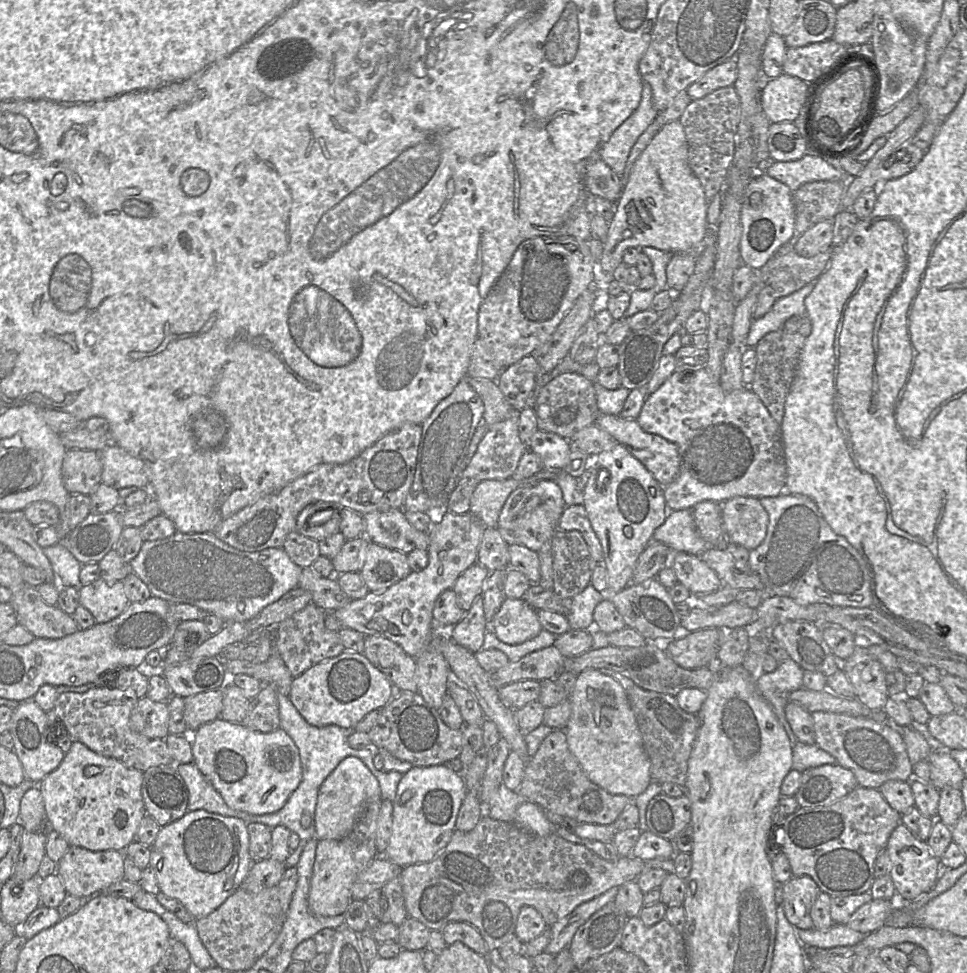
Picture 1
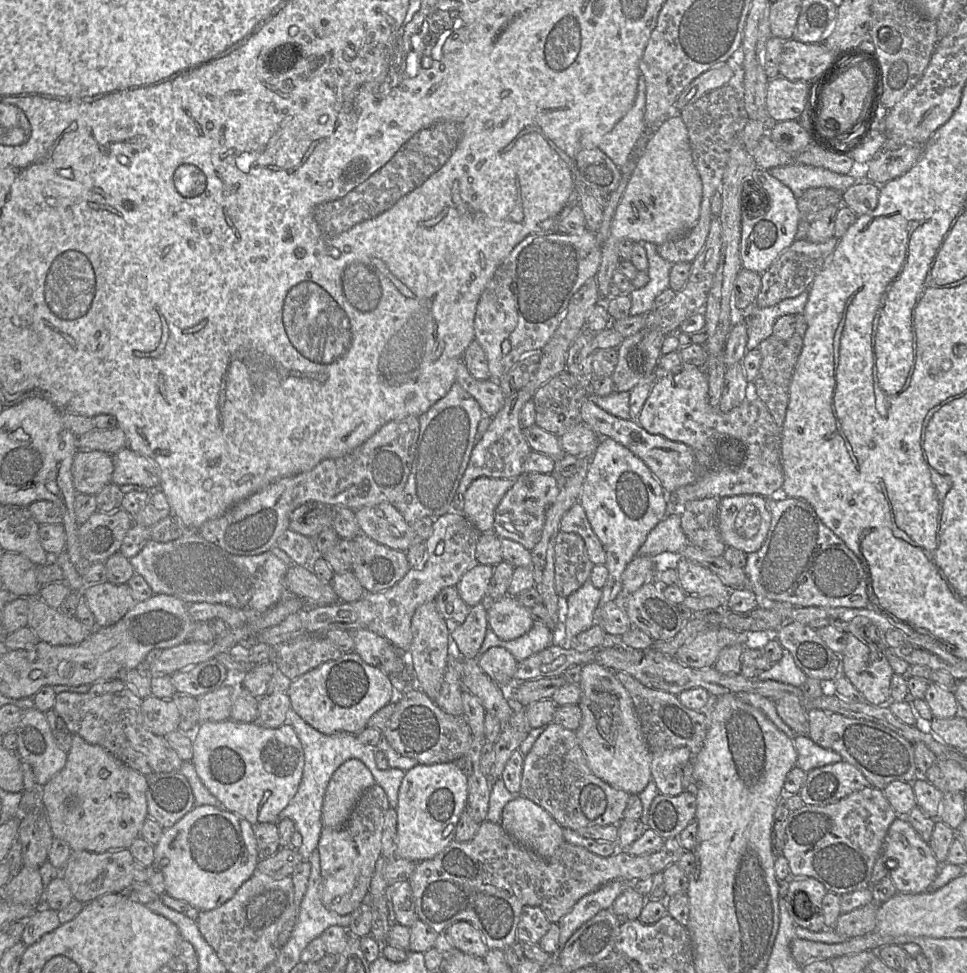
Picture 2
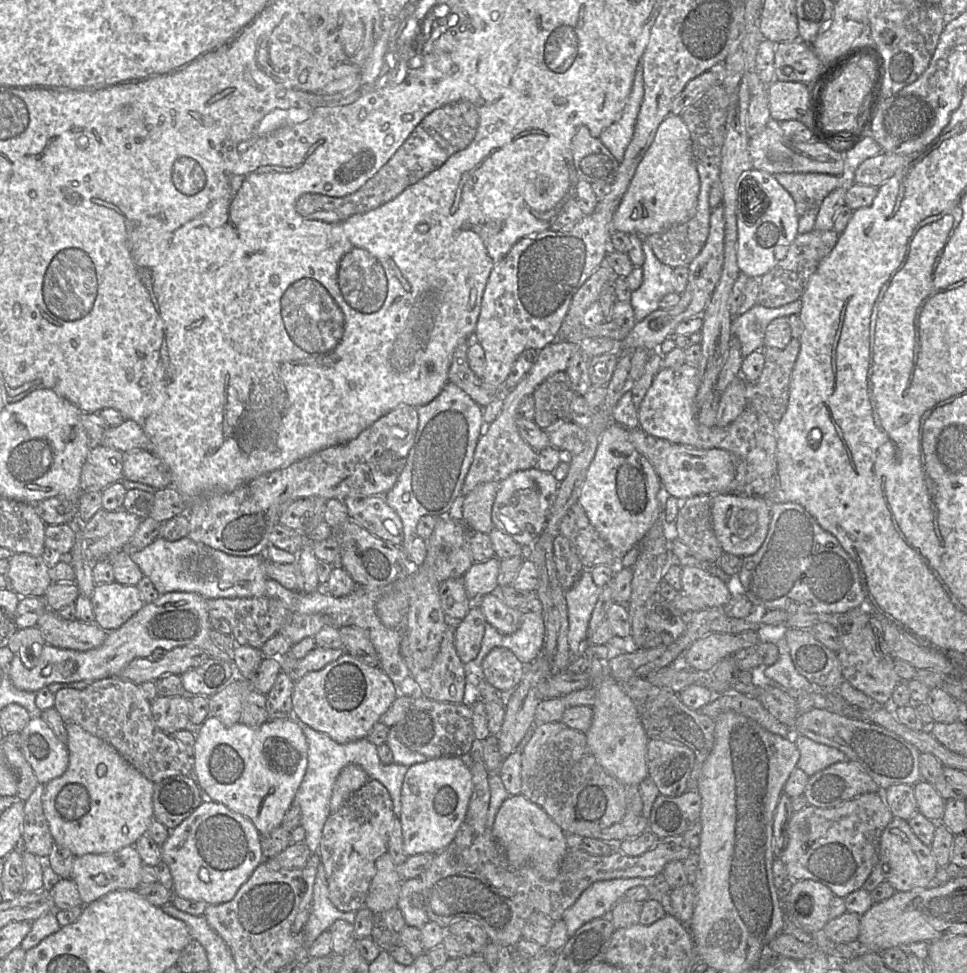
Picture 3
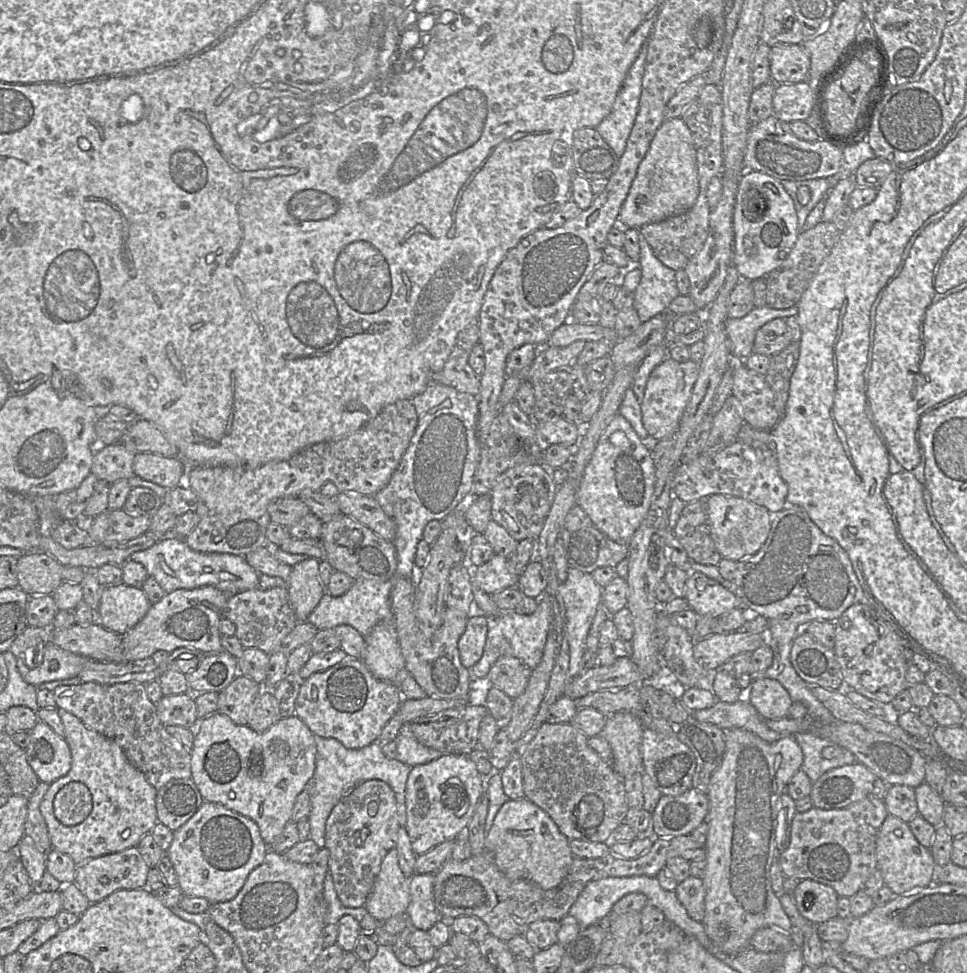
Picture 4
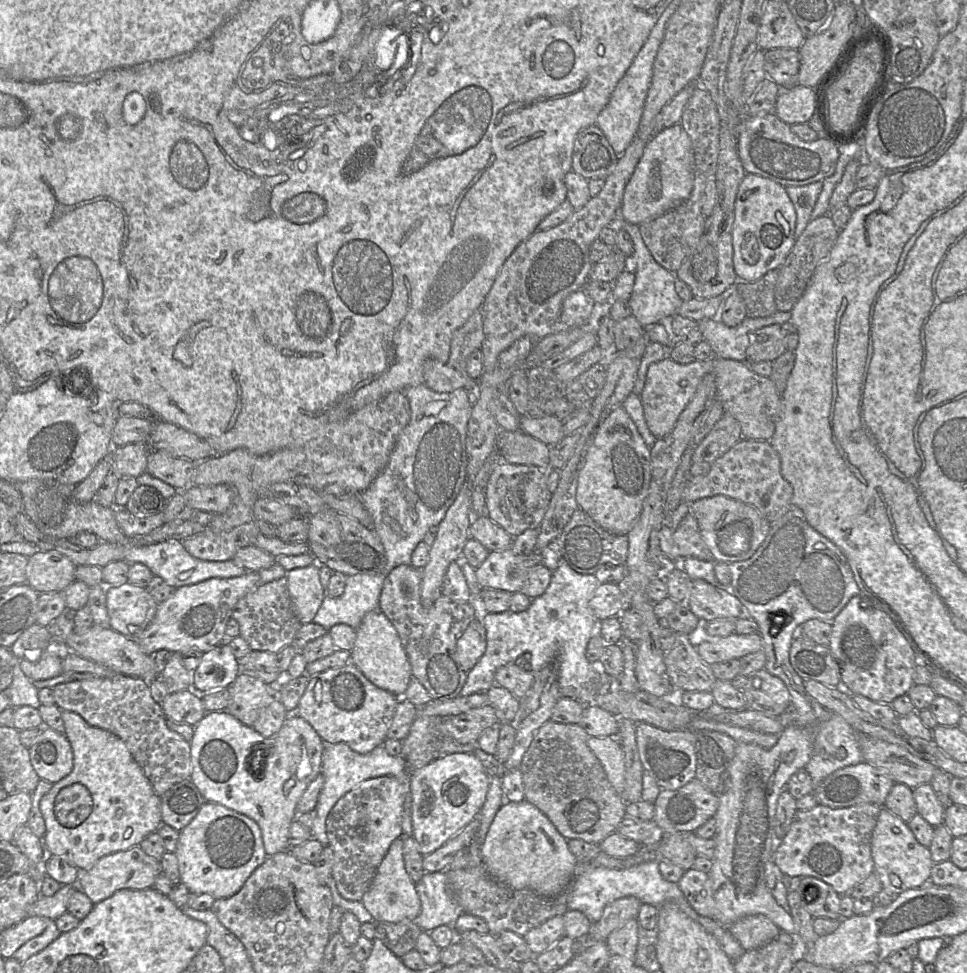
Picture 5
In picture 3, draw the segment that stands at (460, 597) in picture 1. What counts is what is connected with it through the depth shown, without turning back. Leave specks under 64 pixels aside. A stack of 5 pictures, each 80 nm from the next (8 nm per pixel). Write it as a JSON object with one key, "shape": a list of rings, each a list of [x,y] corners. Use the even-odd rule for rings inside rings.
{"shape":[[[496,556],[484,562],[472,564],[463,576],[465,590],[471,601],[478,601],[482,596],[497,591],[499,567],[500,559]]]}

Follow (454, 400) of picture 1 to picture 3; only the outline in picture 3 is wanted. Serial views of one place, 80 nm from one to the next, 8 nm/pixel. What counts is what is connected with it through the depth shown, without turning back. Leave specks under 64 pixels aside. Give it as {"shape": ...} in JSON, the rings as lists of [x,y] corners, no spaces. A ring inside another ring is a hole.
{"shape":[[[449,381],[434,400],[416,409],[419,423],[414,444],[396,484],[384,495],[386,503],[402,521],[403,542],[400,548],[407,559],[417,537],[420,519],[448,514],[455,499],[461,495],[476,445],[486,428],[483,408]]]}

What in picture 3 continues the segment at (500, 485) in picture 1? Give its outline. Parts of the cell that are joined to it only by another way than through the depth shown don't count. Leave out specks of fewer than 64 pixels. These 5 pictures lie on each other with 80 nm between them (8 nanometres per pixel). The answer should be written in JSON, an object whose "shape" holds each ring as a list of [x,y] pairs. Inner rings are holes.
{"shape":[[[485,482],[464,497],[463,522],[471,531],[489,534],[494,528],[492,508],[499,486],[499,482]]]}

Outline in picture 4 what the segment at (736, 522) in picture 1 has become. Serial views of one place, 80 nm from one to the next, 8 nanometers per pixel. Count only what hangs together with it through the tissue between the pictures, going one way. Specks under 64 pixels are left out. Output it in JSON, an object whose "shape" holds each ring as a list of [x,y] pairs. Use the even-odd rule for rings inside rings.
{"shape":[[[716,494],[706,499],[710,536],[723,559],[737,562],[755,555],[765,543],[771,528],[772,514],[748,500]]]}

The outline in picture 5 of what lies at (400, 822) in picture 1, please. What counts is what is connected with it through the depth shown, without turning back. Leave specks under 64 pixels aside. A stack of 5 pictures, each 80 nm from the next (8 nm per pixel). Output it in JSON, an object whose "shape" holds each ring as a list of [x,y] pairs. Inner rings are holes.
{"shape":[[[452,753],[415,770],[410,777],[412,837],[423,856],[429,855],[459,833],[480,812],[490,777],[472,753]]]}

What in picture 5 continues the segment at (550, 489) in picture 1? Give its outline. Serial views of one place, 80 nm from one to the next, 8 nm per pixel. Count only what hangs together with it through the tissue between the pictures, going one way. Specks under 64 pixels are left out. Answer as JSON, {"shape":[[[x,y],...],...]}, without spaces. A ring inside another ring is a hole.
{"shape":[[[501,463],[485,488],[488,516],[510,536],[517,537],[527,529],[539,529],[552,494],[547,487],[547,471],[533,465]]]}

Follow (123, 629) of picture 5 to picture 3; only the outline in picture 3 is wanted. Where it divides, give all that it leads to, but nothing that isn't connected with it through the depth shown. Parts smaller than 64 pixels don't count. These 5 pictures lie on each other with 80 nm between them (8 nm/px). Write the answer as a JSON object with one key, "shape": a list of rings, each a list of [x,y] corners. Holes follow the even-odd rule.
{"shape":[[[117,582],[97,584],[90,596],[95,623],[103,630],[111,631],[119,628],[144,605],[136,586],[122,585]]]}

